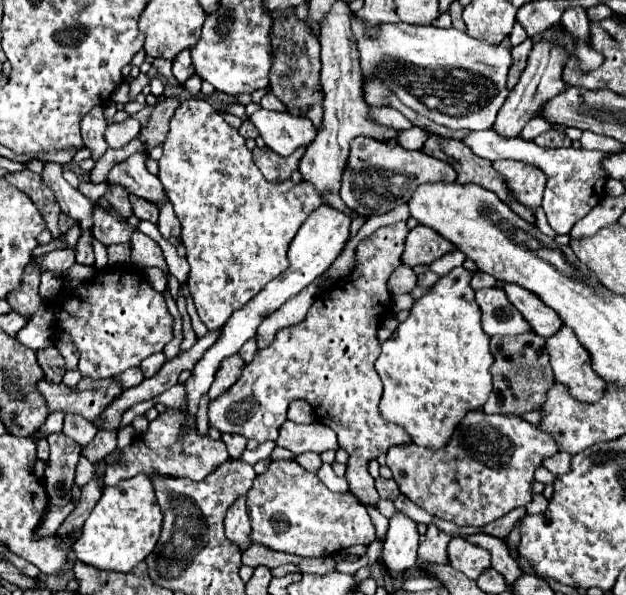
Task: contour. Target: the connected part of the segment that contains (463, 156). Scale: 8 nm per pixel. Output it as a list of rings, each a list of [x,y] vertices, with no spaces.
[[[424,130],[424,132],[428,134],[428,140],[422,146],[422,152],[436,156],[440,160],[448,160],[454,166],[454,170],[458,172],[460,184],[474,182],[474,184],[480,184],[482,188],[496,192],[498,198],[504,200],[518,216],[522,216],[526,222],[534,224],[534,214],[510,196],[510,192],[506,190],[506,184],[502,182],[502,176],[498,172],[494,172],[490,160],[482,160],[480,156],[474,156],[470,152],[470,148],[466,148],[460,140],[442,138],[430,130]]]

